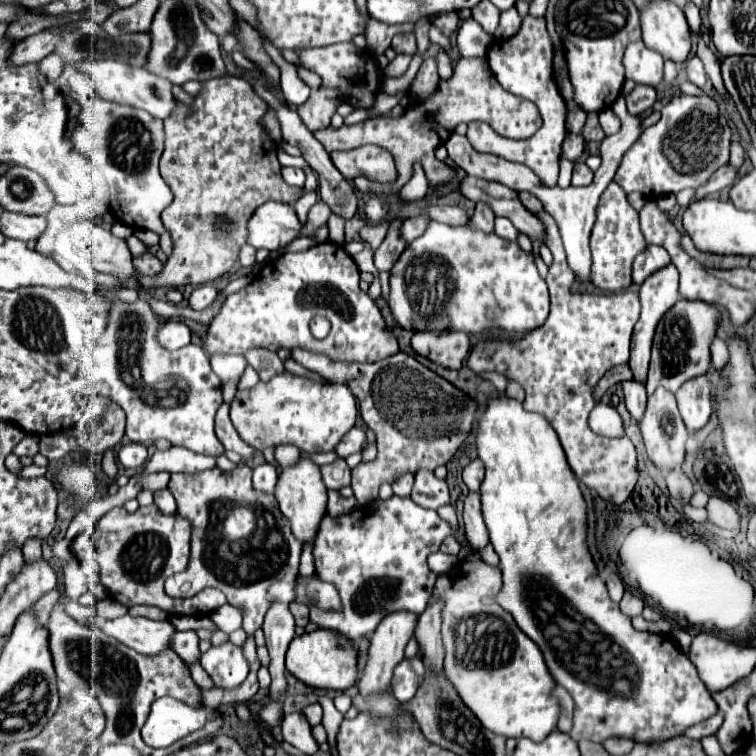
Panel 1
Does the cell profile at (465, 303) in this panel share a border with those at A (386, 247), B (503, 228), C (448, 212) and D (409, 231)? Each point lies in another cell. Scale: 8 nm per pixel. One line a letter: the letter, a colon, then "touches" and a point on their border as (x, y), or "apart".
A: touches (400, 257)
B: touches (504, 237)
C: touches (448, 223)
D: touches (422, 234)

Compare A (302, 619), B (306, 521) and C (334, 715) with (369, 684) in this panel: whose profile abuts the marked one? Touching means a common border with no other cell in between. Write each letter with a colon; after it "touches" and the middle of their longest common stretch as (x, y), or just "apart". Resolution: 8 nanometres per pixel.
A: apart
B: apart
C: apart

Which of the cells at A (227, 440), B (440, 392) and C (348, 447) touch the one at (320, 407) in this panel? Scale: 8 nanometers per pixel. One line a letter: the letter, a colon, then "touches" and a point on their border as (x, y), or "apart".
A: touches (238, 432)
B: touches (350, 391)
C: touches (343, 437)

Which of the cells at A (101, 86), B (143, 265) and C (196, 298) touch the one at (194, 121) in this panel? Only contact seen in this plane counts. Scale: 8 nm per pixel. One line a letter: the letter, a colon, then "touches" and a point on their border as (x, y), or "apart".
A: touches (172, 112)
B: touches (152, 276)
C: touches (202, 284)

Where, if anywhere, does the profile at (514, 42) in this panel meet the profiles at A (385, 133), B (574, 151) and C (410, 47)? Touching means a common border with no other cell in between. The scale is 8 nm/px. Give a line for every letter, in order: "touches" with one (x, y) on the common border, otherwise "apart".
A: touches (506, 90)
B: touches (561, 146)
C: apart

